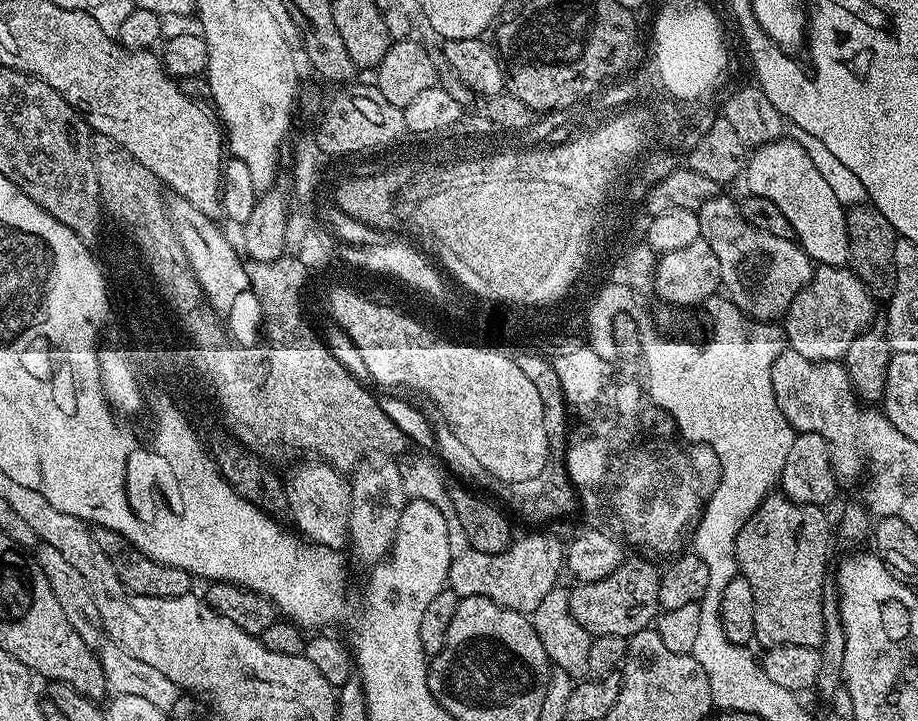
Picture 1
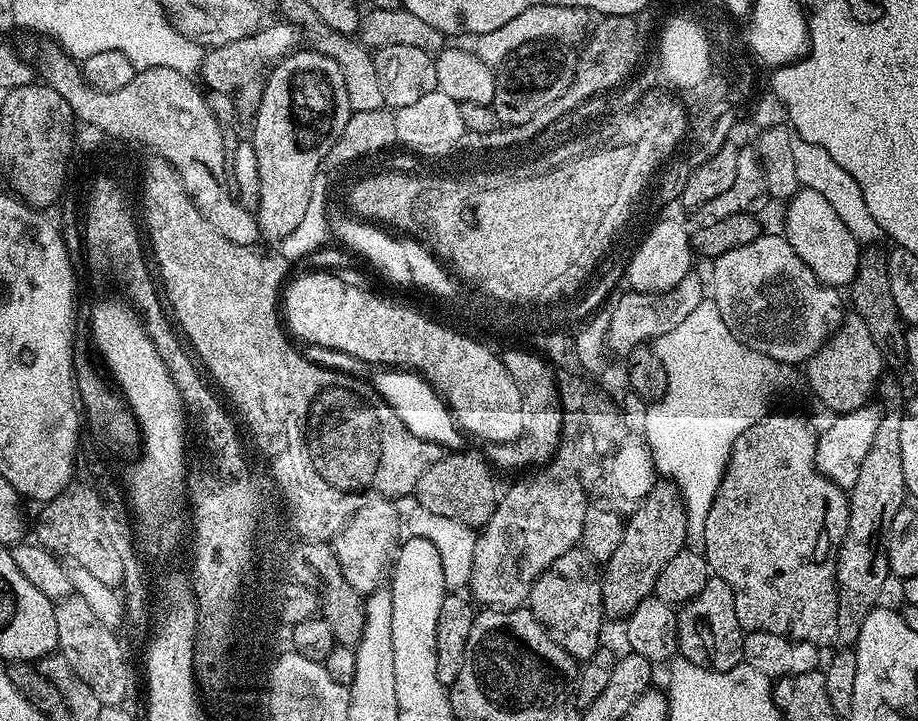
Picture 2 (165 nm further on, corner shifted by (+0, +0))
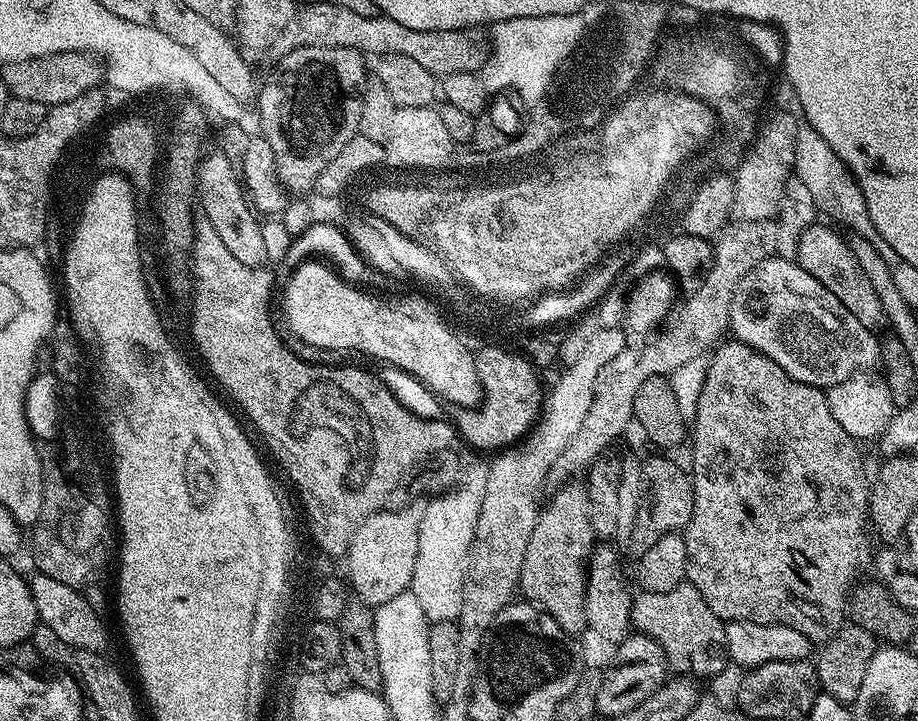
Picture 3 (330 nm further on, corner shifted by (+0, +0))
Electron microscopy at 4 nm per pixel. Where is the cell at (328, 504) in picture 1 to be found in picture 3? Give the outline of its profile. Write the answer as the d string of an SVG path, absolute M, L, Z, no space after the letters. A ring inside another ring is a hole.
M414 502L397 511L377 512L360 525L346 553L346 566L354 571L361 603L375 608L411 587L422 512L423 507Z

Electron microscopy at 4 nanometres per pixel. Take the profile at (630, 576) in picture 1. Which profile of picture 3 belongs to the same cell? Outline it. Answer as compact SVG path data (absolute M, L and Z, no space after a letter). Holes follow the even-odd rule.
M656 454L660 456L647 457L644 460L642 468L642 500L638 506L638 514L634 521L633 536L630 541L630 547L636 554L650 550L650 546L654 546L654 542L658 542L658 538L662 538L671 532L680 532L687 528L690 518L694 514L694 490L692 489L692 477L687 471L684 472L672 460L667 460L667 455Z

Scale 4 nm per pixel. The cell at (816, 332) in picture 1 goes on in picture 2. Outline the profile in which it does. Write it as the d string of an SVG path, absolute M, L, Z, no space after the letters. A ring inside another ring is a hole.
M852 314L836 329L834 335L816 351L816 355L806 361L808 384L812 392L832 411L832 414L853 412L865 407L873 399L878 385L885 375L884 355L874 346L866 322Z

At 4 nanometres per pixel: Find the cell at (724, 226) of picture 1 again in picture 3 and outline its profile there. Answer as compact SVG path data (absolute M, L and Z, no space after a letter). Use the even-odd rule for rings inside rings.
M775 254L747 272L744 281L736 287L728 323L735 339L778 362L778 366L782 366L790 378L821 390L846 382L846 378L855 372L875 369L880 362L880 340L875 336L877 333L858 322L842 306L842 302L822 282L808 274L796 260L787 260Z

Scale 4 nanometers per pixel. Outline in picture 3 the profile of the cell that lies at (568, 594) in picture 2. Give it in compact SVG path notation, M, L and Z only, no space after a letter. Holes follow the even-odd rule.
M580 482L557 487L560 489L553 494L552 501L550 496L537 518L534 534L530 534L530 546L526 546L519 586L525 601L535 604L542 612L548 612L550 618L569 634L585 631L588 623L584 605L589 573L586 565L594 551L594 533L588 517L588 490L583 483L576 483Z

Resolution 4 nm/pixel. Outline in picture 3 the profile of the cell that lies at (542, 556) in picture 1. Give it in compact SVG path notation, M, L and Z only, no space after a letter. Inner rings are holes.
M775 219L762 222L737 220L729 223L715 237L710 274L706 274L706 282L702 282L702 286L698 286L698 290L694 290L685 299L688 301L682 306L679 305L678 320L673 319L659 333L661 336L653 344L646 345L637 356L628 356L627 351L622 351L610 362L606 362L606 366L602 366L590 410L586 410L586 418L578 429L578 434L574 434L574 442L570 442L570 446L562 450L562 458L554 462L551 474L553 481L564 482L569 478L579 477L576 476L579 472L580 475L587 473L588 469L607 453L604 451L627 430L628 423L633 423L634 397L642 387L642 382L646 382L646 378L671 377L672 373L686 366L686 362L701 359L705 355L704 351L707 353L721 343L722 337L730 328L728 319L736 287L744 281L747 272L757 268L761 262L773 255L775 250Z

